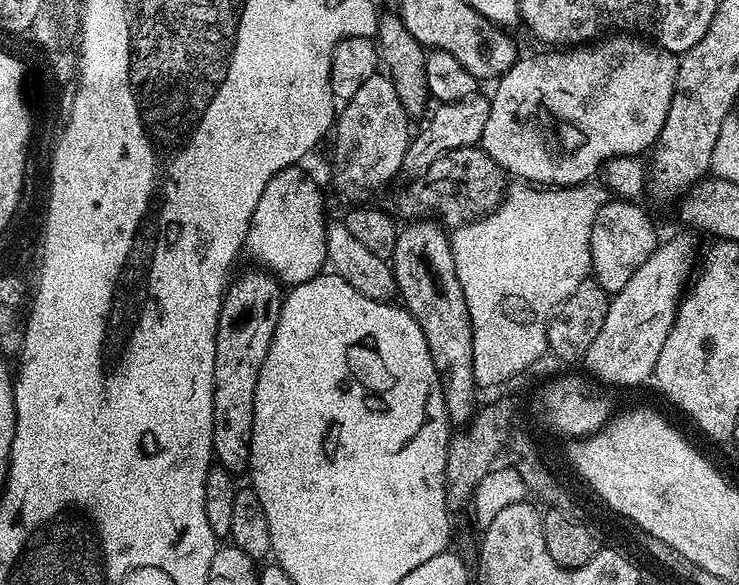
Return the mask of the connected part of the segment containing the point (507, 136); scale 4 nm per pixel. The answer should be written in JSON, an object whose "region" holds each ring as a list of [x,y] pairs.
{"region":[[[612,34],[607,38],[597,39],[595,42],[585,43],[583,46],[568,46],[563,50],[540,50],[537,56],[521,55],[515,64],[506,70],[504,75],[495,81],[492,96],[488,100],[488,117],[486,130],[482,130],[479,147],[483,148],[491,160],[498,167],[503,168],[509,177],[520,182],[527,182],[532,186],[551,186],[570,188],[577,184],[586,184],[592,176],[601,171],[609,160],[616,156],[639,157],[647,153],[655,145],[656,139],[662,134],[662,126],[666,126],[666,114],[670,114],[670,102],[674,98],[674,82],[678,78],[680,65],[677,53],[668,52],[655,42],[649,42],[635,34]]]}

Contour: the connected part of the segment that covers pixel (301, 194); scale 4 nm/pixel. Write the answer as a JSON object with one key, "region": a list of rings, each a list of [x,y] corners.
{"region":[[[293,166],[278,170],[258,206],[250,218],[246,252],[257,260],[261,269],[267,270],[284,286],[295,286],[325,271],[326,215],[324,216],[324,196],[320,188],[303,172],[303,167]]]}

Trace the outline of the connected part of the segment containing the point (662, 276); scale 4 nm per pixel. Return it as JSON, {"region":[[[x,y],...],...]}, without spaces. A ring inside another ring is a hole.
{"region":[[[676,236],[673,240],[657,243],[654,254],[638,268],[622,290],[608,301],[606,322],[598,330],[598,338],[590,342],[582,361],[604,384],[617,384],[620,388],[636,388],[653,379],[658,354],[666,334],[674,326],[676,312],[693,271],[692,259],[698,256],[698,248],[688,236]],[[692,268],[692,269],[691,269]],[[688,271],[689,276],[688,276]]]}

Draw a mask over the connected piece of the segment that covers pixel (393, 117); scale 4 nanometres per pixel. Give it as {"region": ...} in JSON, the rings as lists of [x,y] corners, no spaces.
{"region":[[[386,74],[370,77],[356,91],[354,98],[343,101],[334,125],[336,141],[332,144],[332,176],[336,179],[337,190],[352,200],[348,202],[363,201],[360,200],[363,196],[397,179],[410,139],[408,124],[410,118],[406,110],[402,110],[394,82]]]}

